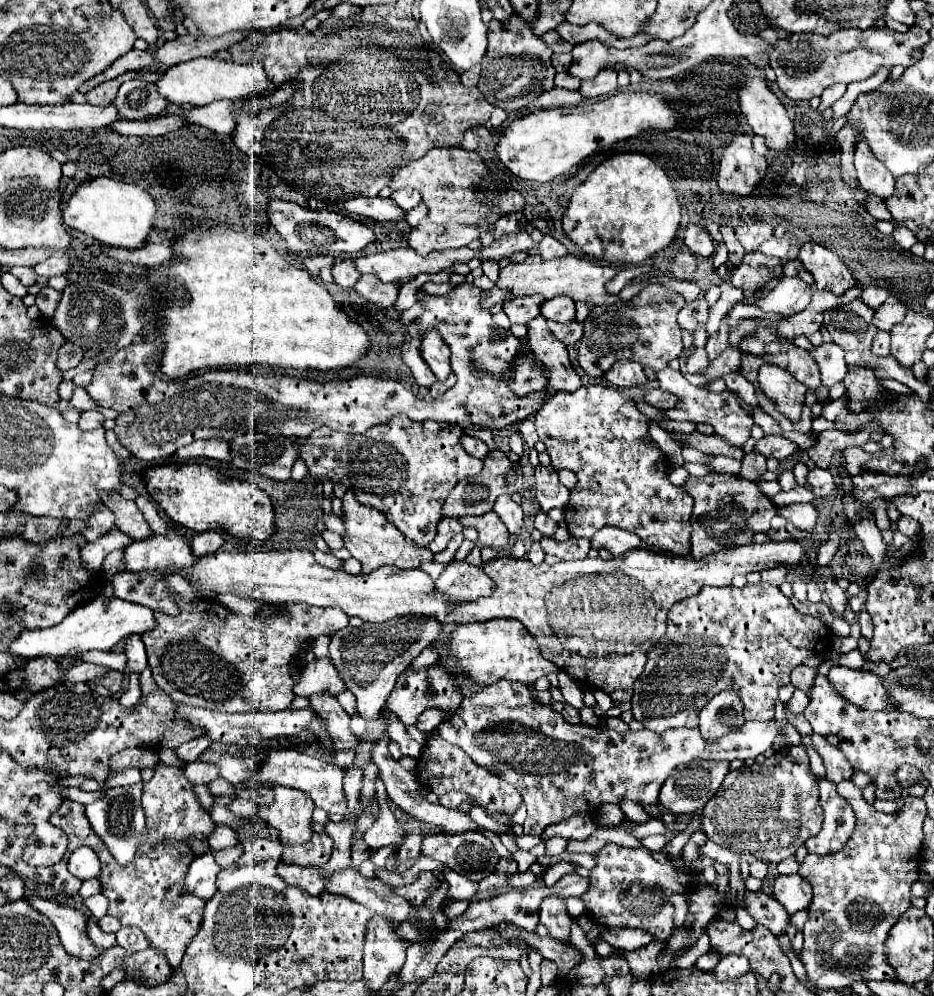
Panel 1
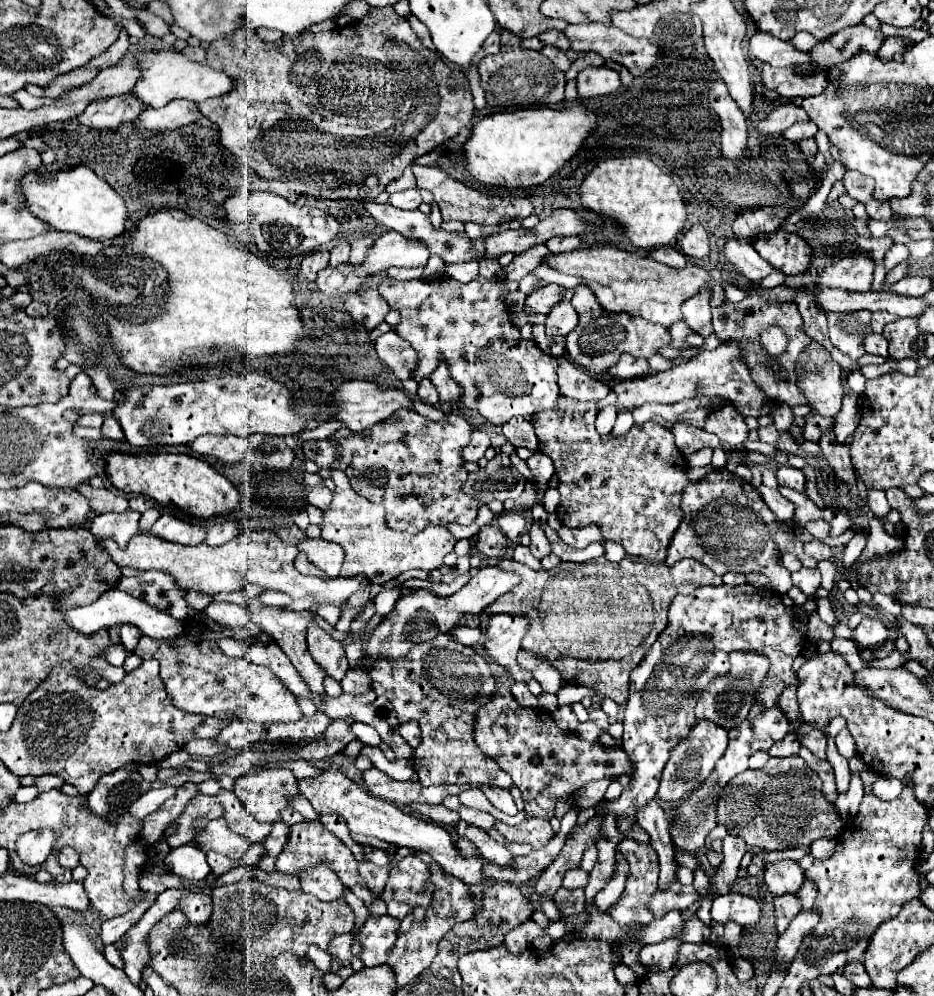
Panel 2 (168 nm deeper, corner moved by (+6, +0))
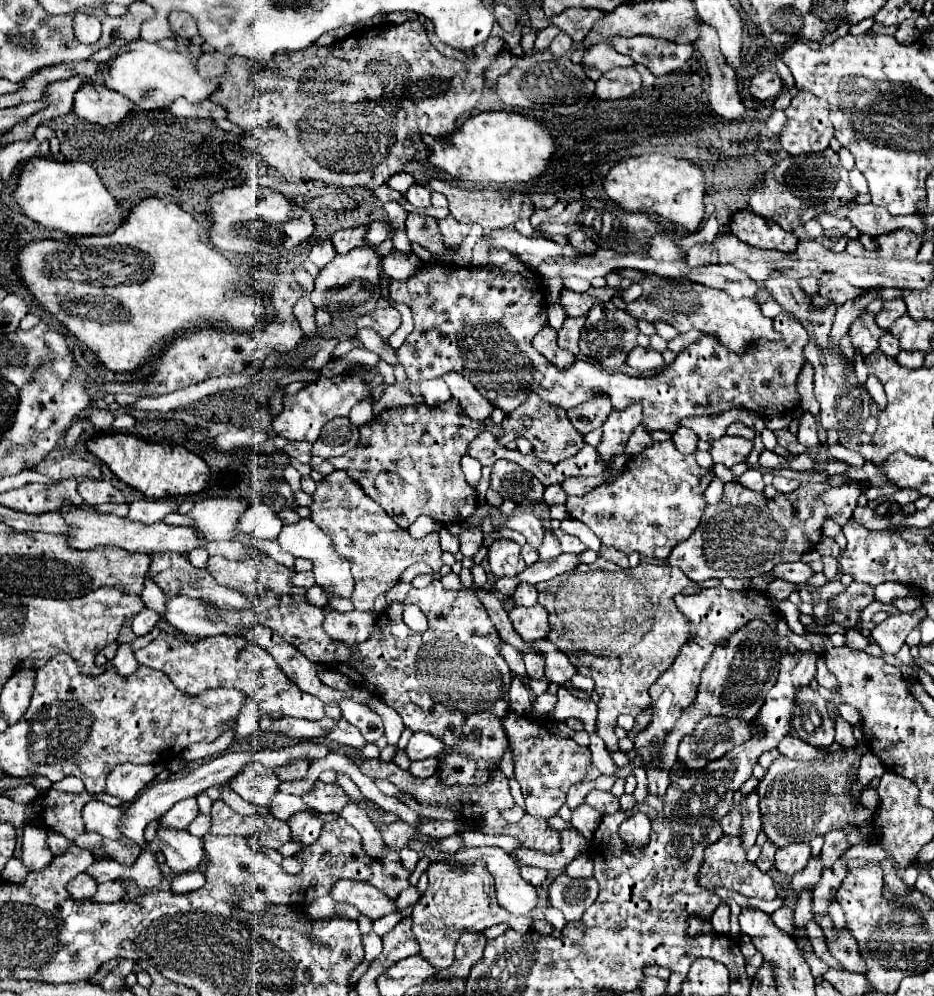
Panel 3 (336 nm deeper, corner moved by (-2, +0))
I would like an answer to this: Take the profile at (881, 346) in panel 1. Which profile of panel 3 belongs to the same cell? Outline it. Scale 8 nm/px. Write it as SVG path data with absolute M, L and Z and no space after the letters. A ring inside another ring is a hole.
M884 333L878 341L880 341L880 351L886 353L888 357L896 357L896 355L900 353L900 349L898 349L898 339L892 337L890 333Z

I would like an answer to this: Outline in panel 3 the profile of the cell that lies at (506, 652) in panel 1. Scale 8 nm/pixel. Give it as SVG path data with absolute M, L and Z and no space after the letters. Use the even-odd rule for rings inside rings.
M542 605L534 607L514 607L508 611L508 617L516 629L516 633L524 641L536 641L548 635L548 611Z

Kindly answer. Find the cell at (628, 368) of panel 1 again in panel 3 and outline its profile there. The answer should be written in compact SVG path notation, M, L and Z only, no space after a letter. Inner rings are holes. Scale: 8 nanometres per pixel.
M634 347L626 359L626 365L630 369L634 369L636 373L654 373L664 365L662 353L654 351L654 349L644 349L644 347Z

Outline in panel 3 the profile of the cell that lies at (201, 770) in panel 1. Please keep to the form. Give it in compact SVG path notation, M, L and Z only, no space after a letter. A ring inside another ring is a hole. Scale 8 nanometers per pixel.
M90 801L84 807L84 823L88 831L96 831L106 839L122 839L128 841L126 835L122 835L118 823L122 823L122 817L126 815L120 807L110 807L102 801Z

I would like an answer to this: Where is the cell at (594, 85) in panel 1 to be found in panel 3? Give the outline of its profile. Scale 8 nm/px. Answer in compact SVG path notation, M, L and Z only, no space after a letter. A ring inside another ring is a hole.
M618 67L596 81L596 97L604 101L614 101L622 97L630 97L642 87L642 79L634 67Z

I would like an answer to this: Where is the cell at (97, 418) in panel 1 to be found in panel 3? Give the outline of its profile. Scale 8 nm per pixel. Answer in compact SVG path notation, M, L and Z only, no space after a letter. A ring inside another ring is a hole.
M94 409L88 417L92 421L92 425L100 431L108 431L112 427L112 421L114 421L114 415L110 411L104 411L104 409Z

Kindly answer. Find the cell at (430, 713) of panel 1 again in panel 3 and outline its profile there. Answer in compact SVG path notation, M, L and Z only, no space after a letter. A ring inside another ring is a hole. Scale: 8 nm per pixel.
M420 731L412 733L412 737L408 741L408 747L406 747L406 755L412 761L438 755L440 751L442 751L442 741L436 739L436 737L432 737L430 733L420 733Z

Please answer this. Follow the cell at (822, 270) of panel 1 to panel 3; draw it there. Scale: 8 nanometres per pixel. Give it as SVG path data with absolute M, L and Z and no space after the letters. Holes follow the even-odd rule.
M750 211L736 213L730 227L740 241L758 249L776 249L782 253L792 253L796 251L796 245L800 241L796 233L784 231L774 221L754 215Z

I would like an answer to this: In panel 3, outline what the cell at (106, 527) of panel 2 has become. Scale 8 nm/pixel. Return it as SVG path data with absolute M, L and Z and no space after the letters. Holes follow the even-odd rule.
M140 499L140 501L134 501L130 503L130 511L128 511L128 517L130 521L136 521L136 523L144 523L144 525L152 525L160 519L164 519L164 515L172 513L176 509L176 501L172 499L162 499L162 501L148 501L148 499Z

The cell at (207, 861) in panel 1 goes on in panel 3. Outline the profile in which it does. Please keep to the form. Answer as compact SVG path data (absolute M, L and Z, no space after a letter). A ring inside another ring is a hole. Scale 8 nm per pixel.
M158 829L158 835L164 839L164 857L166 865L174 873L186 873L186 871L198 871L204 863L204 847L202 839L190 835L188 831L166 831Z

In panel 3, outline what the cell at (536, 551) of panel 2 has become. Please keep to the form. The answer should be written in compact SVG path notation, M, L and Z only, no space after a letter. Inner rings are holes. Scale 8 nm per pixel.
M516 509L508 521L500 523L500 527L510 527L510 529L522 533L526 537L528 545L532 545L534 549L540 547L542 537L544 537L544 529L540 527L540 519L534 517L532 511L528 511L528 509Z

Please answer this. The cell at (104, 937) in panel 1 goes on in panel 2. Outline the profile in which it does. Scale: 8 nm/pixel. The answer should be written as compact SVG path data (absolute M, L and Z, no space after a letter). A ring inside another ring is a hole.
M106 945L106 947L104 947L104 957L106 957L108 963L112 963L114 967L118 967L118 969L124 967L124 961L122 961L122 957L120 957L120 953L116 951L114 945Z

